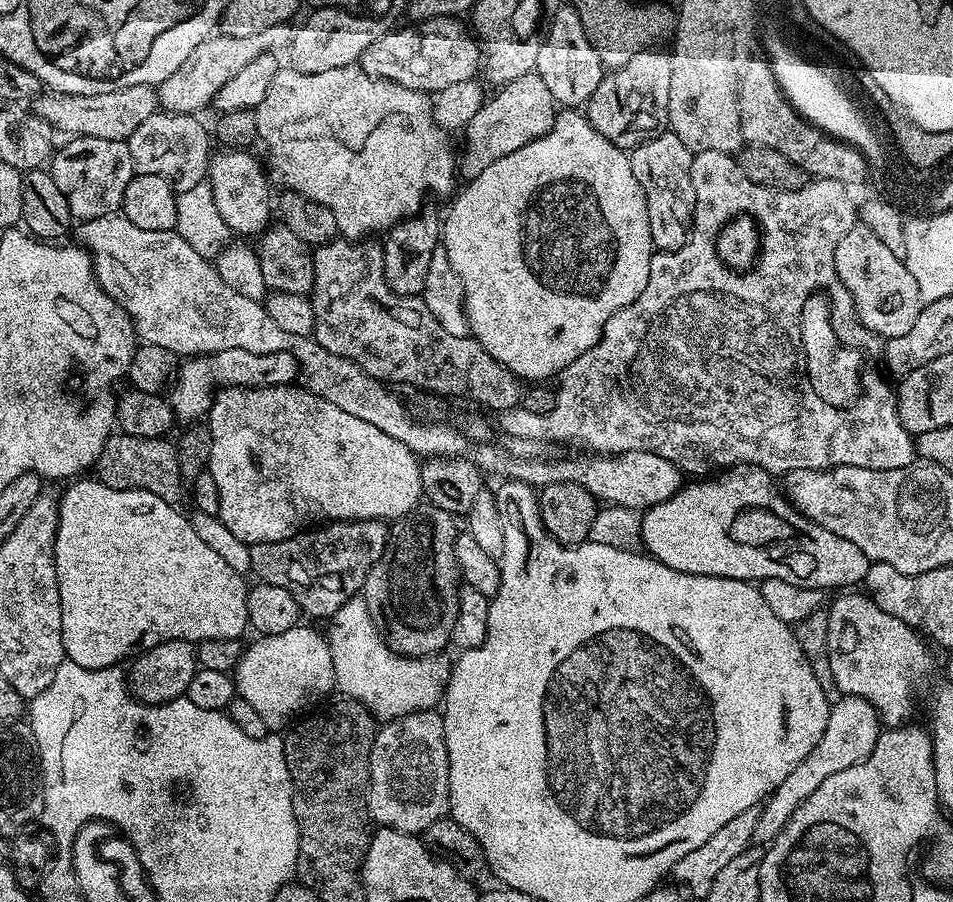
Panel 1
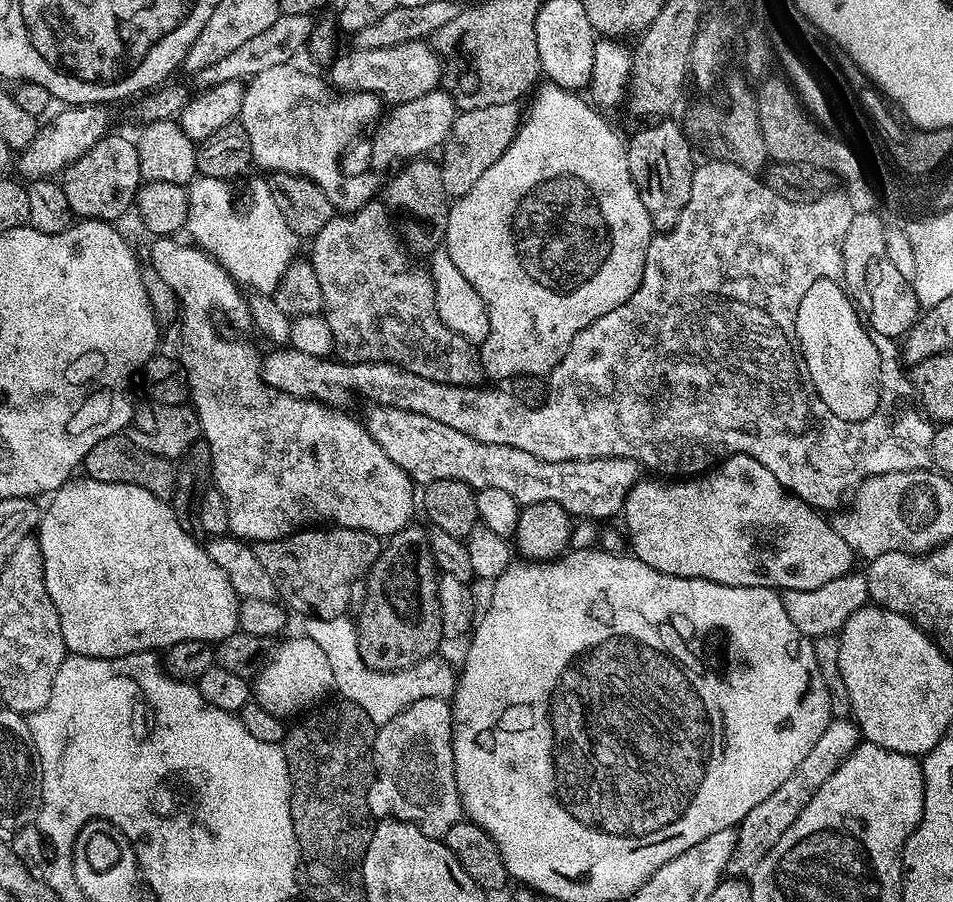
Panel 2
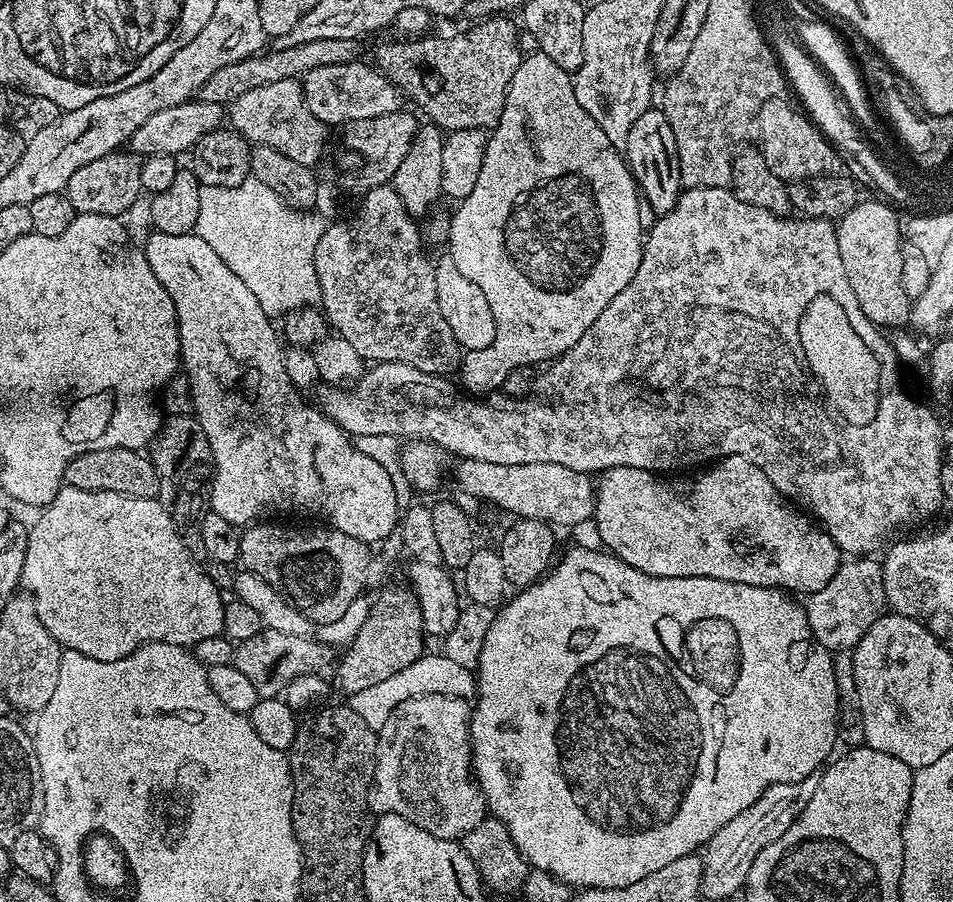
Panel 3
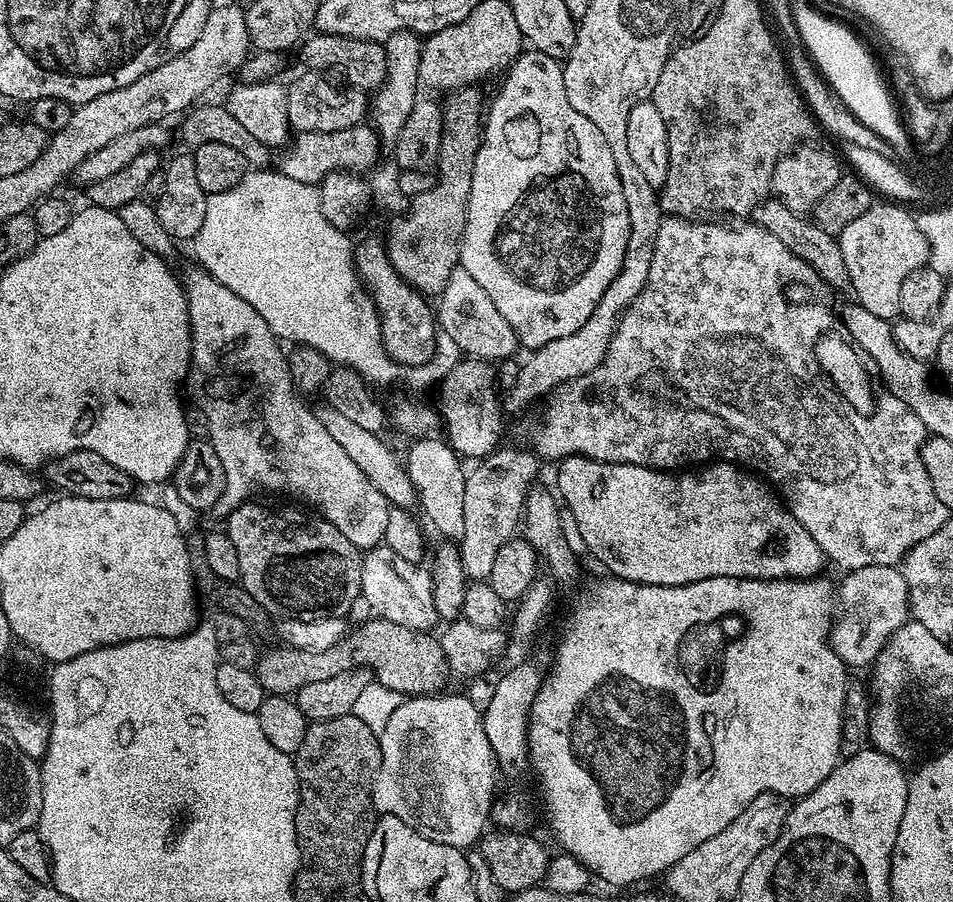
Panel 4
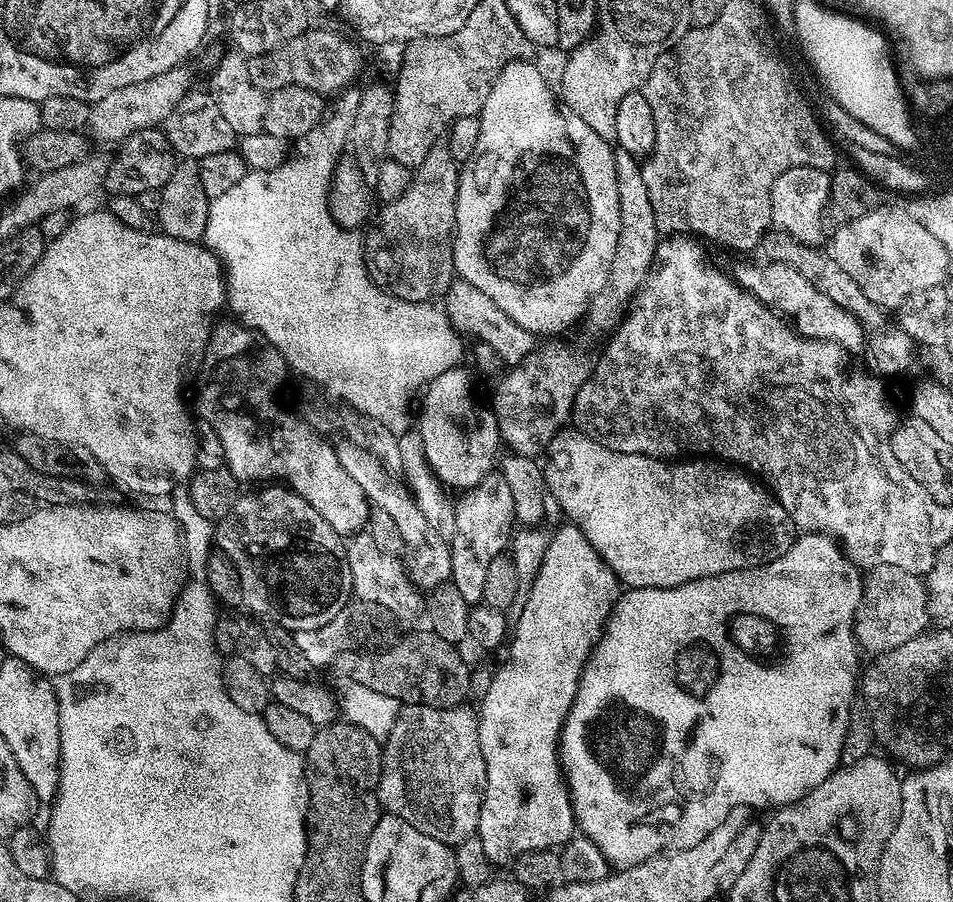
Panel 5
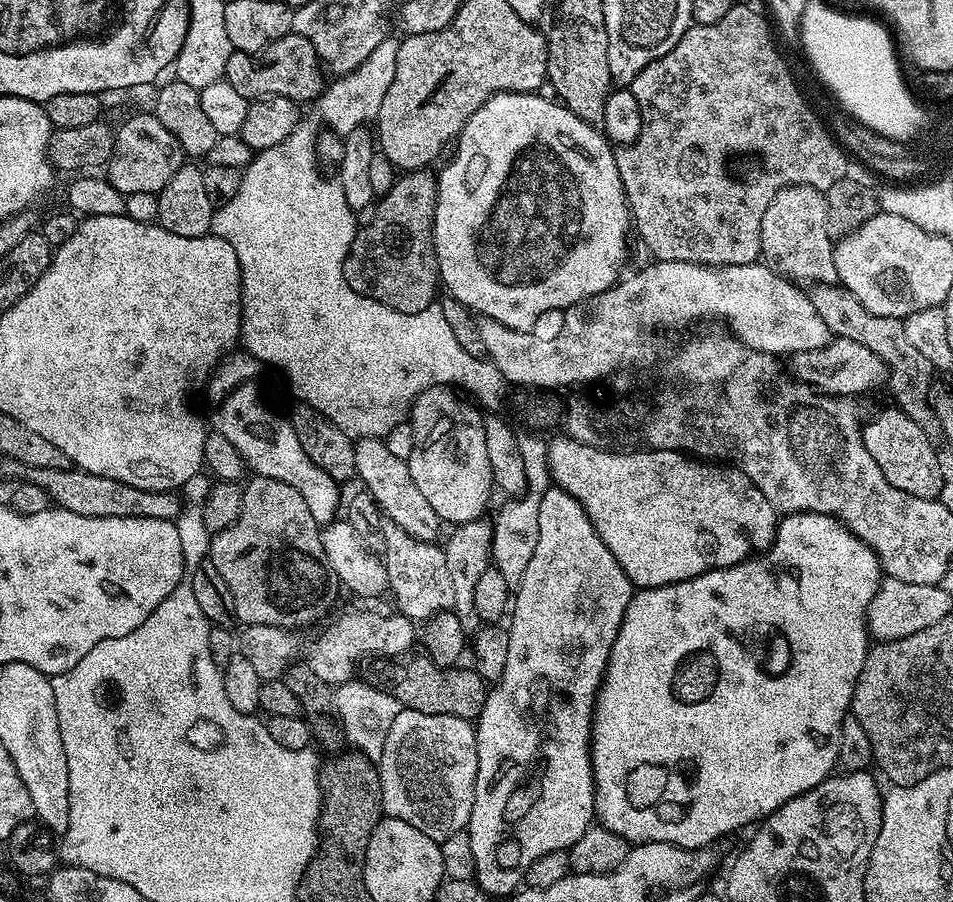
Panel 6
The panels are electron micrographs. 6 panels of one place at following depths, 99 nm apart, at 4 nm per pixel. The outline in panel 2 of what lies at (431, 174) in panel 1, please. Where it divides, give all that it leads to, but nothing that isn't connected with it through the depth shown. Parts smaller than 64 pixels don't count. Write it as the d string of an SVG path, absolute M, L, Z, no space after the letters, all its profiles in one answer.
M295 63L273 66L271 70L262 70L262 74L247 81L238 122L250 137L250 150L255 167L268 168L269 173L289 172L310 178L319 186L322 194L330 198L337 213L356 212L362 206L373 203L376 180L371 176L371 171L364 172L361 176L344 176L339 164L340 152L346 151L355 142L356 135L363 128L371 129L381 119L382 101L379 96L365 92L340 94L337 95L337 100L332 100L334 92L325 77L323 80L320 76L311 76L296 67Z

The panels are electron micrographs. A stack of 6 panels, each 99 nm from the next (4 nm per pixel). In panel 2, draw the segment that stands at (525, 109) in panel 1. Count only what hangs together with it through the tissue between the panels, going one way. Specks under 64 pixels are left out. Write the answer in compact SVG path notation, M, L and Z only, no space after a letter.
M503 103L502 106L488 106L479 110L461 111L451 128L451 134L444 141L440 155L442 186L450 198L460 199L470 192L479 178L505 153L516 137L520 125L519 105Z

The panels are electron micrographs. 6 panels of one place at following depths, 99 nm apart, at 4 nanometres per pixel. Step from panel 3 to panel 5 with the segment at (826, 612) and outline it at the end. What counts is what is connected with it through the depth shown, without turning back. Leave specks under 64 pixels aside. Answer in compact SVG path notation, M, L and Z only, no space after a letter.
M878 566L863 577L860 605L852 621L852 634L857 645L871 654L889 652L902 642L910 642L930 624L926 584L915 572L902 570L902 566Z

